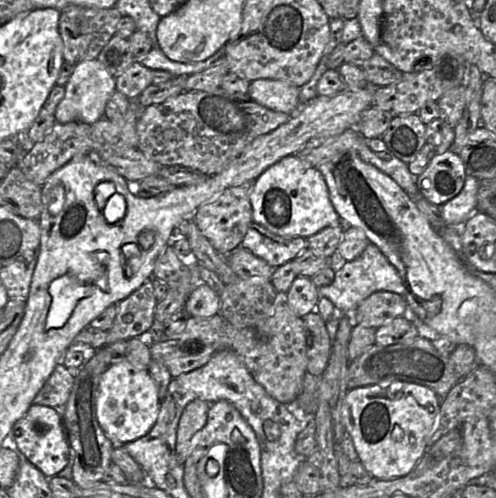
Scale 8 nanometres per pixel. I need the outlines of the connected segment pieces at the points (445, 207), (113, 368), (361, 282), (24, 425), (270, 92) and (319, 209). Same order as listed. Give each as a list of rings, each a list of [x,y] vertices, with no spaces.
[[[467,175],[460,193],[453,199],[440,205],[441,216],[445,225],[465,225],[470,216],[477,210],[477,193],[480,181]]]
[[[124,360],[111,365],[101,376],[96,401],[96,417],[105,435],[115,447],[146,435],[157,420],[160,402],[157,388],[148,371],[140,370]]]
[[[371,242],[358,258],[338,264],[338,269],[335,270],[335,279],[330,285],[318,288],[319,296],[331,300],[336,310],[344,315],[353,313],[364,299],[377,291],[389,291],[404,298],[407,294],[406,286],[397,269]]]
[[[42,405],[30,406],[27,413],[13,426],[11,437],[18,451],[47,478],[57,476],[66,467],[70,446],[65,435],[63,418],[54,409]]]
[[[257,79],[250,82],[249,98],[271,110],[294,114],[301,107],[299,88],[281,80]]]
[[[296,155],[285,156],[267,168],[249,193],[253,222],[283,237],[309,238],[327,227],[343,222],[336,212],[321,172]]]

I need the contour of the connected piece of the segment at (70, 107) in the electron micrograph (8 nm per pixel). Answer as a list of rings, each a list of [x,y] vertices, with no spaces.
[[[97,59],[86,60],[74,66],[67,81],[65,94],[57,105],[55,122],[83,122],[93,124],[105,115],[105,106],[115,90],[115,77]]]

